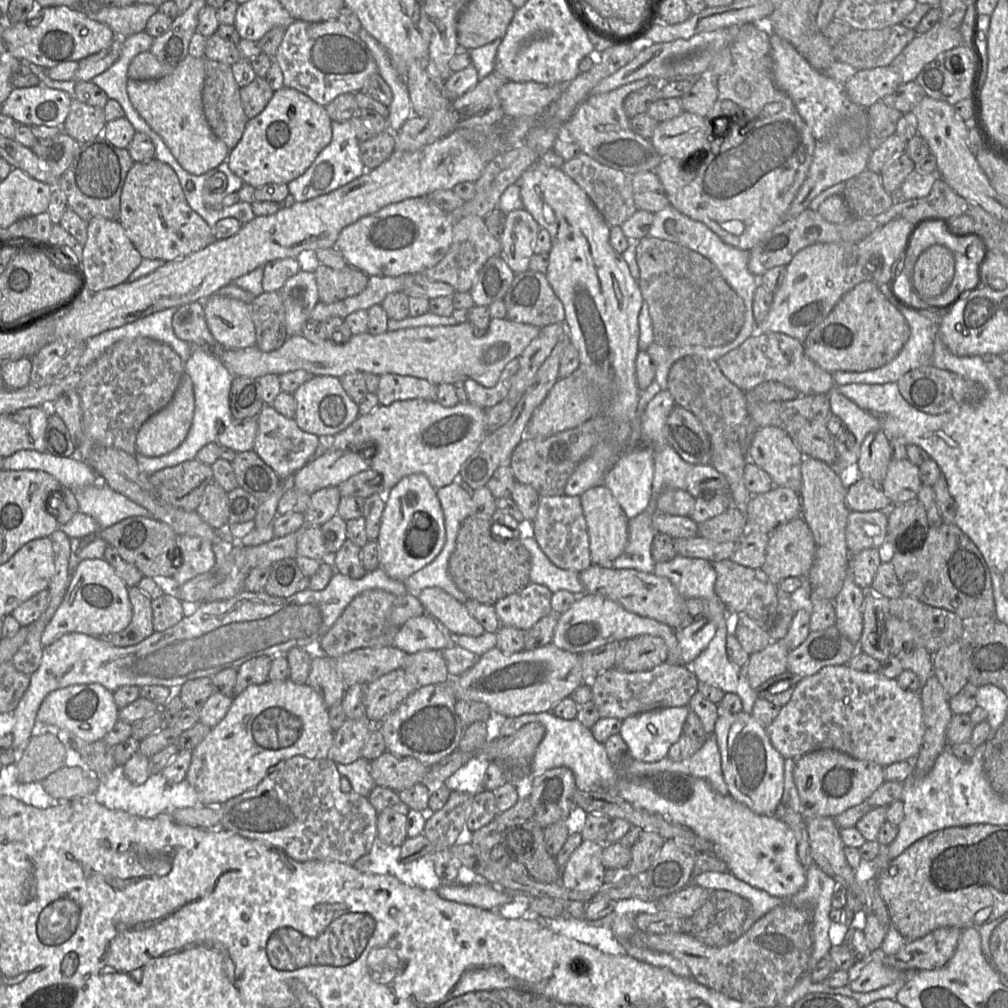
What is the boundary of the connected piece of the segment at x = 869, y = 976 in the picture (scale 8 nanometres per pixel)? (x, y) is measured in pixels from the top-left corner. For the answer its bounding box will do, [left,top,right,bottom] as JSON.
[847,949,913,993]

